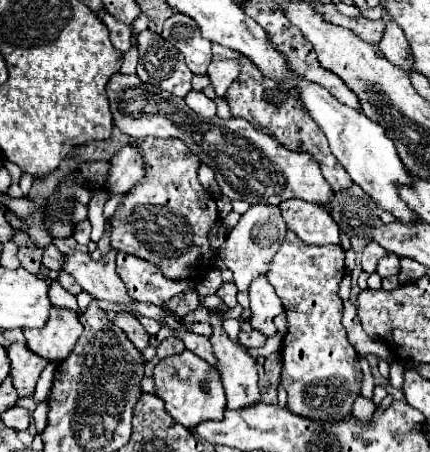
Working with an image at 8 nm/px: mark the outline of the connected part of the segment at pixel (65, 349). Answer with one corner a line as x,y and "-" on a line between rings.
57,306
51,308
51,316
47,318
47,324
41,330
23,330
27,346
35,354
57,362
63,362
69,356
81,332
83,326
79,322
77,312

